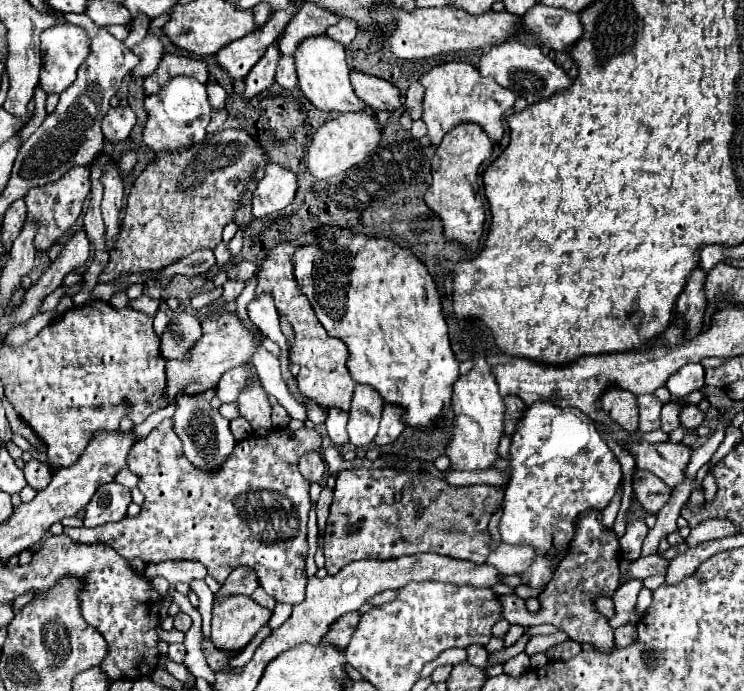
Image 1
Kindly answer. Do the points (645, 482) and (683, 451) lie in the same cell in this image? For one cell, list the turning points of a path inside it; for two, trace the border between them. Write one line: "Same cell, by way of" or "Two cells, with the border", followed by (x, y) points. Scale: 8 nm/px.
Two cells, with the border (637, 471), (652, 472), (653, 475), (663, 480), (666, 486), (670, 486), (673, 489)

